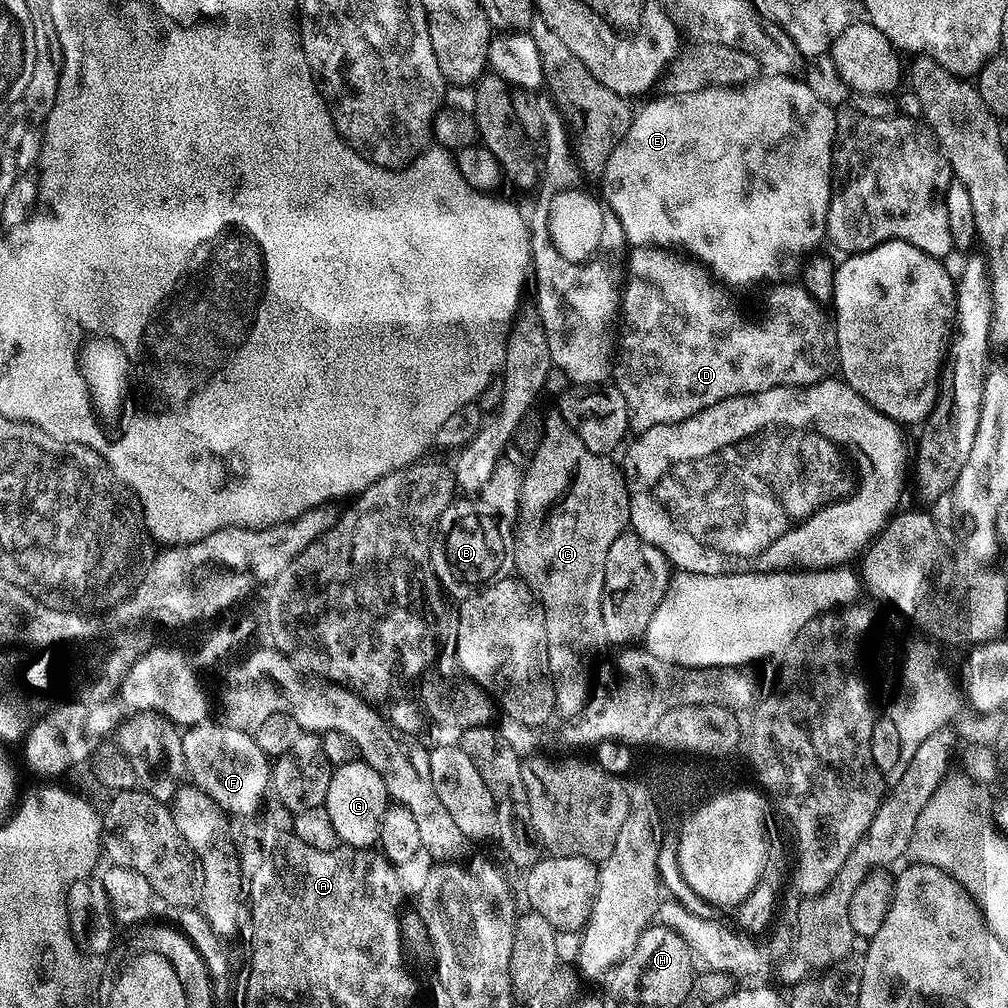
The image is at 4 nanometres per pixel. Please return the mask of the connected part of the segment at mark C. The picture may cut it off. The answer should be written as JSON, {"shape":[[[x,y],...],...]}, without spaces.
{"shape":[[[556,410],[544,416],[542,442],[538,442],[538,450],[530,454],[529,460],[532,461],[528,468],[523,469],[519,512],[514,519],[516,545],[511,545],[510,560],[513,565],[516,563],[515,575],[527,584],[531,592],[536,593],[544,615],[547,674],[554,690],[556,712],[576,718],[589,707],[588,683],[592,680],[592,659],[603,648],[609,647],[606,622],[602,622],[604,571],[610,545],[618,534],[629,527],[628,483],[617,461],[615,464],[605,453],[590,450],[590,446],[586,446],[586,442],[582,442],[582,438],[578,438],[570,426],[566,426]]]}

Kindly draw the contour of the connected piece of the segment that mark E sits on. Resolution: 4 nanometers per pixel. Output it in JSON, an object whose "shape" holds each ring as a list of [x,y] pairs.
{"shape":[[[764,74],[739,86],[703,88],[677,96],[660,94],[657,100],[650,101],[641,112],[637,111],[633,115],[632,125],[614,146],[602,173],[603,203],[617,216],[627,243],[632,246],[675,246],[700,259],[705,265],[731,266],[736,260],[736,254],[742,254],[744,248],[754,248],[758,240],[766,240],[762,236],[784,236],[782,244],[786,250],[790,250],[790,242],[798,240],[798,236],[823,241],[826,236],[826,214],[832,197],[832,149],[838,124],[832,121],[831,110],[816,97],[815,90],[802,81],[803,79],[791,76]]]}

